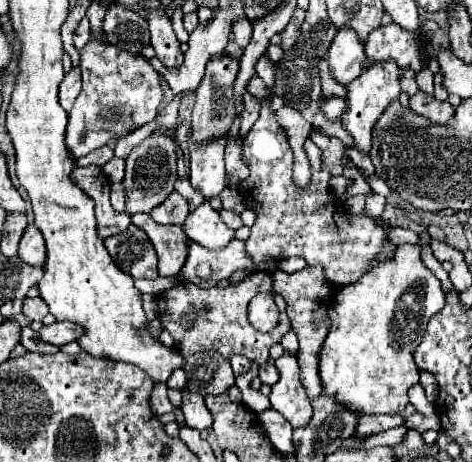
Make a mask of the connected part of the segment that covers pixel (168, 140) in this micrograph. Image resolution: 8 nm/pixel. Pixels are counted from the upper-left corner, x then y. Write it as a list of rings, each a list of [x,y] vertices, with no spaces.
[[[152,134],[146,138],[140,146],[132,150],[132,154],[126,158],[126,174],[124,174],[124,188],[126,188],[126,214],[138,214],[138,212],[150,212],[162,200],[168,198],[168,194],[174,190],[176,182],[176,142],[170,134]]]

